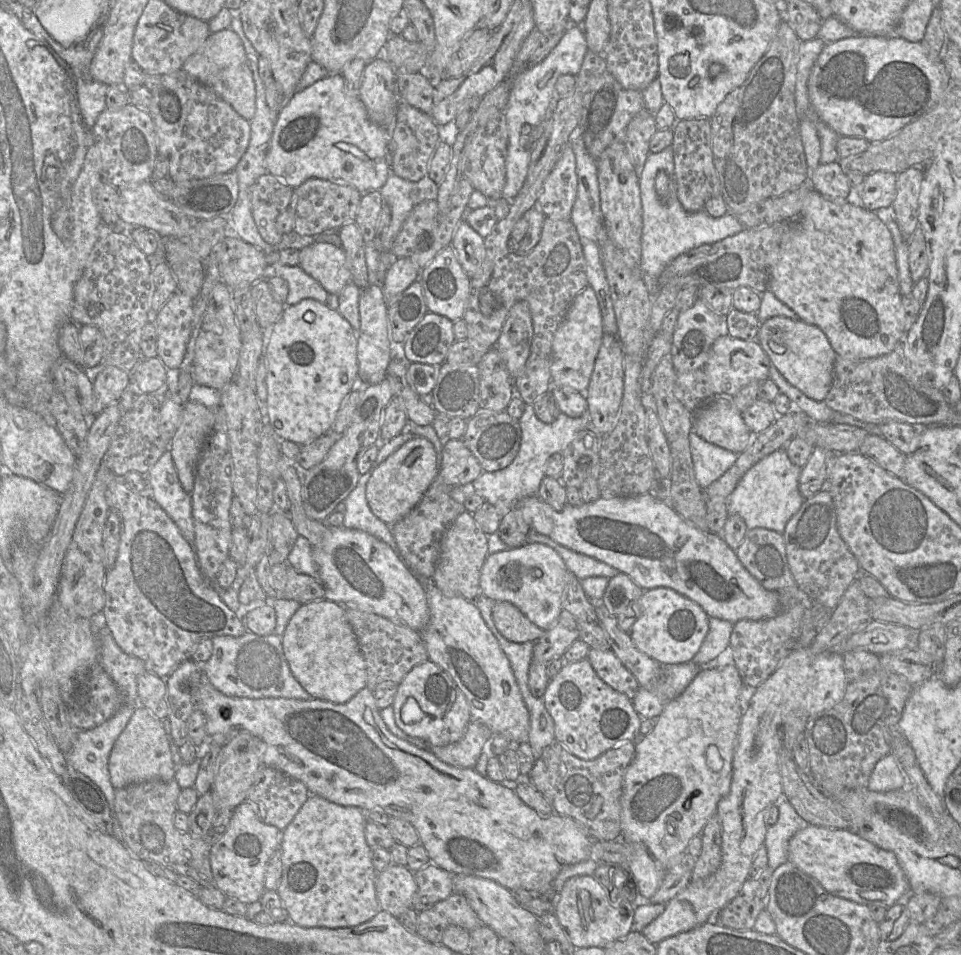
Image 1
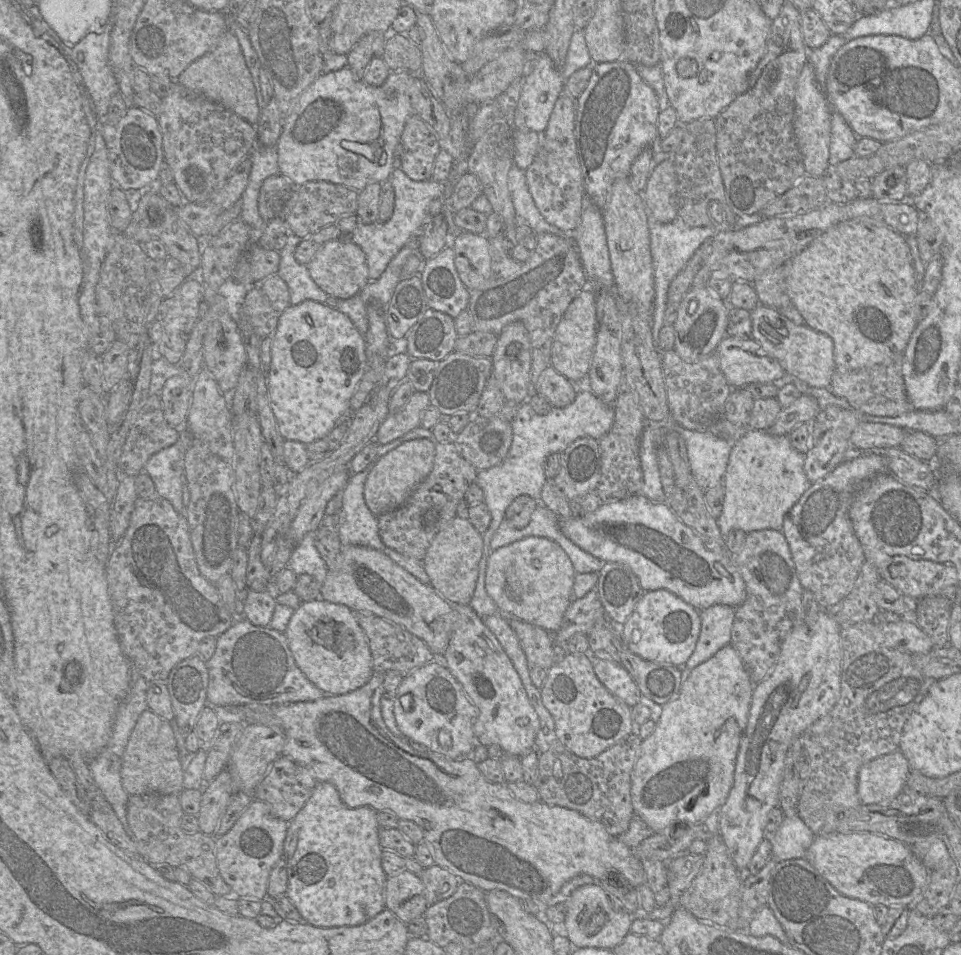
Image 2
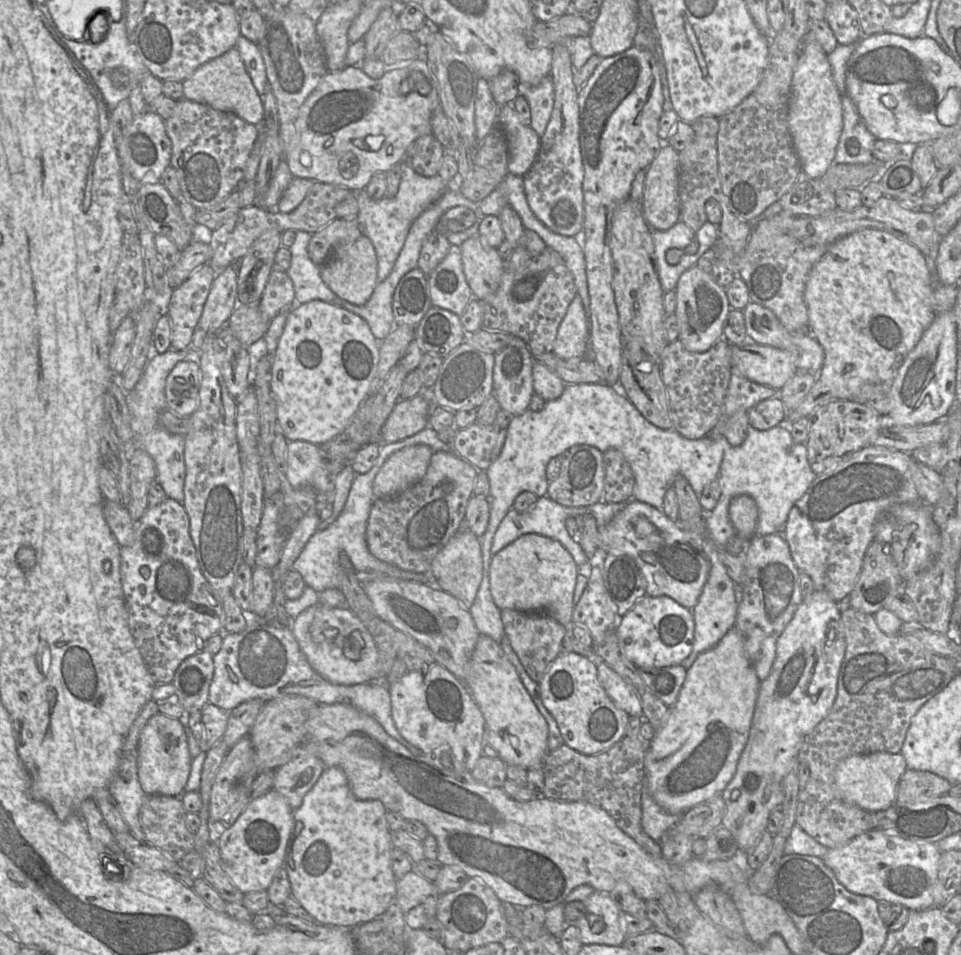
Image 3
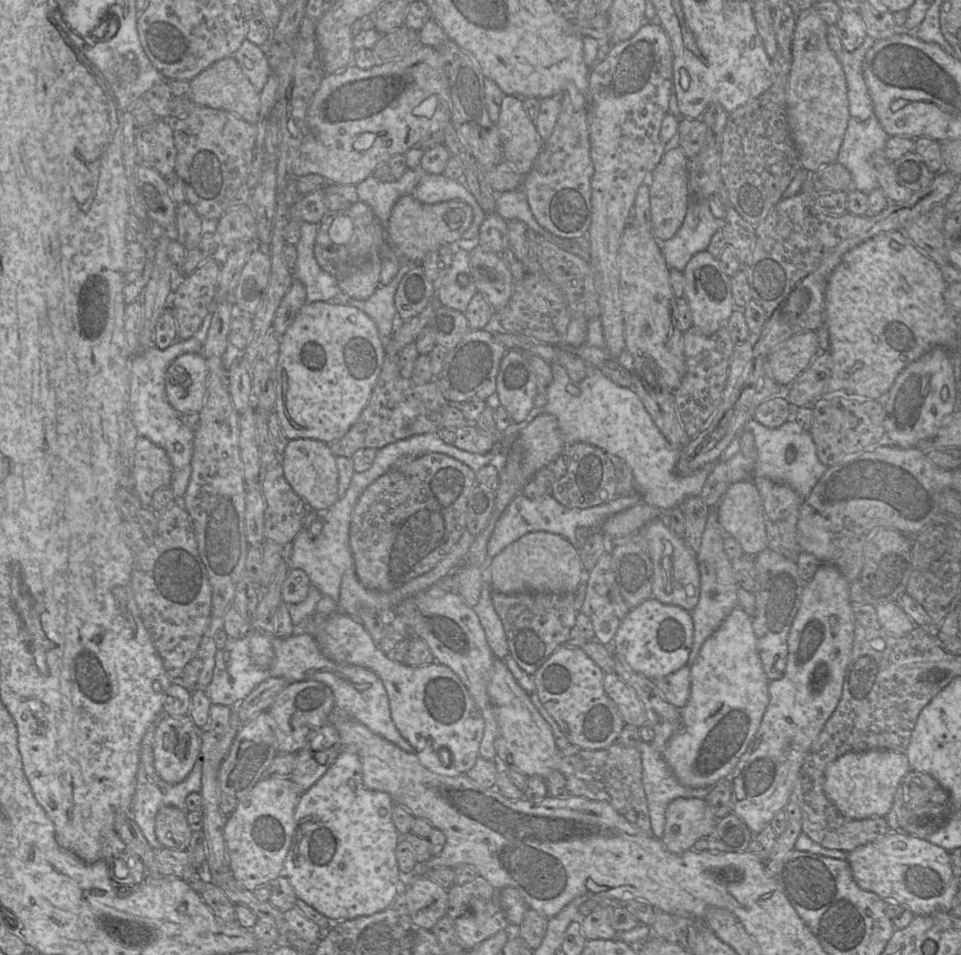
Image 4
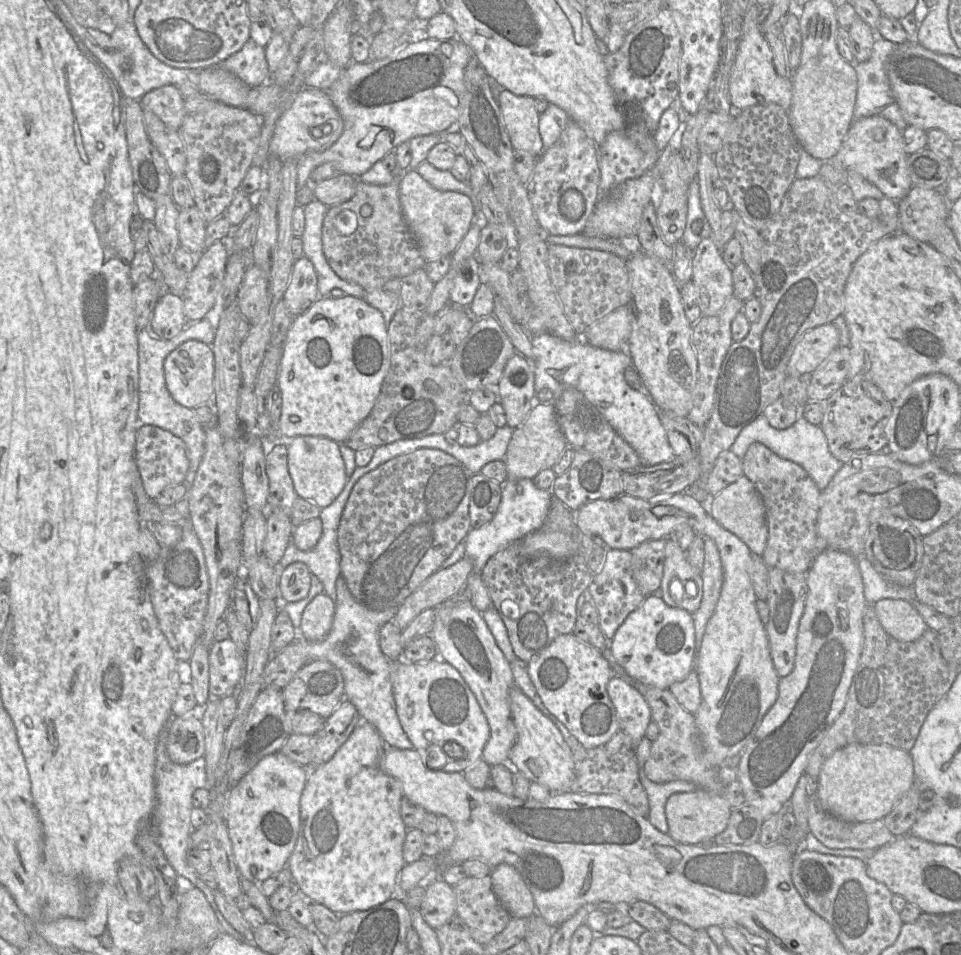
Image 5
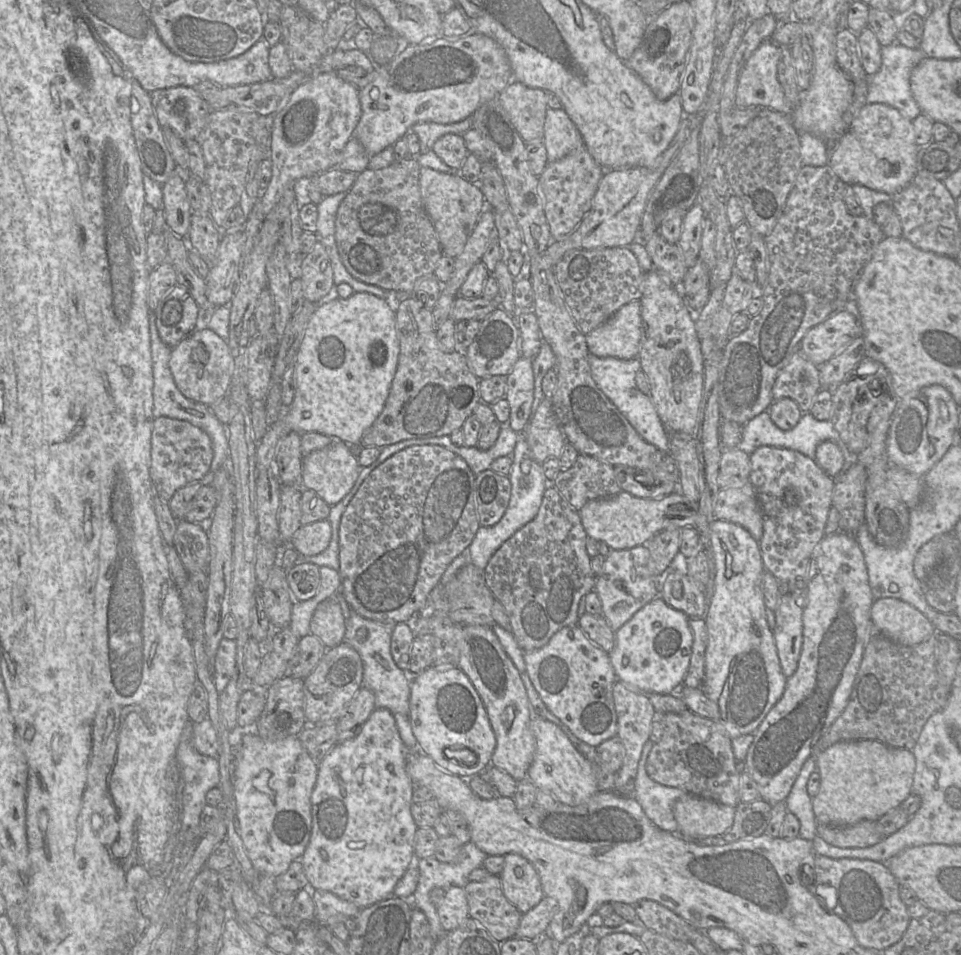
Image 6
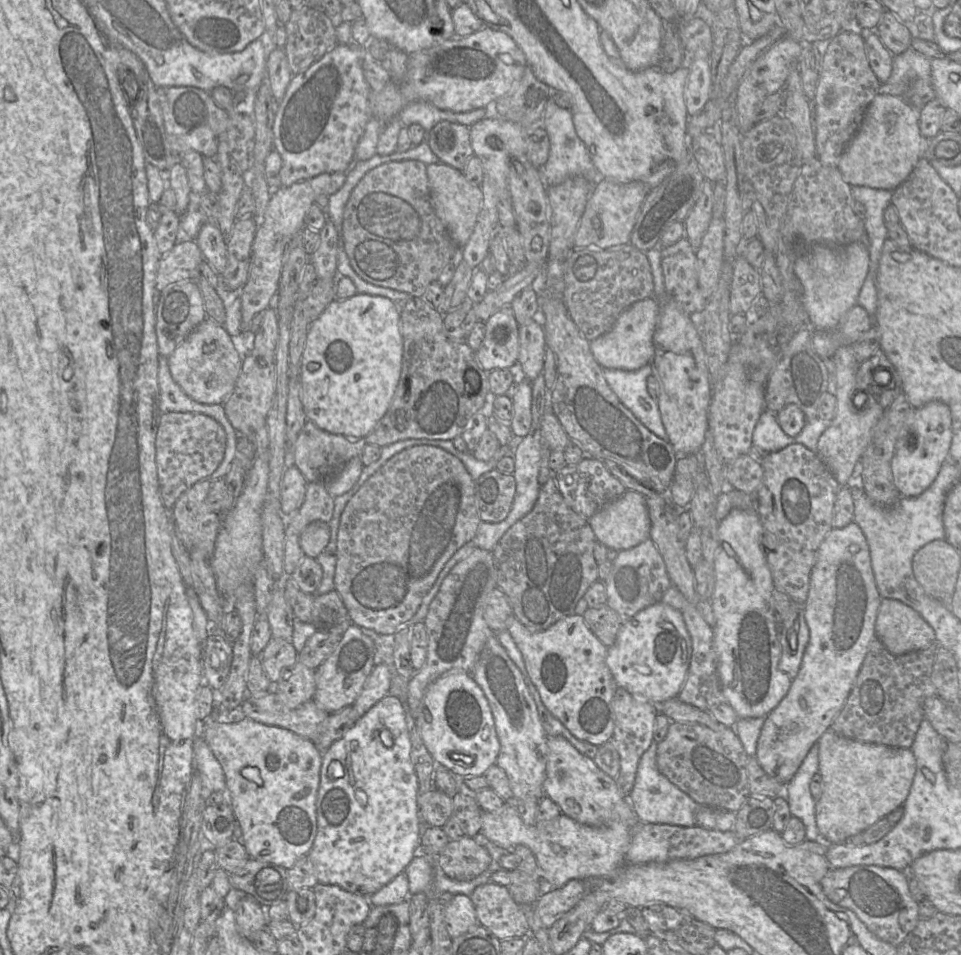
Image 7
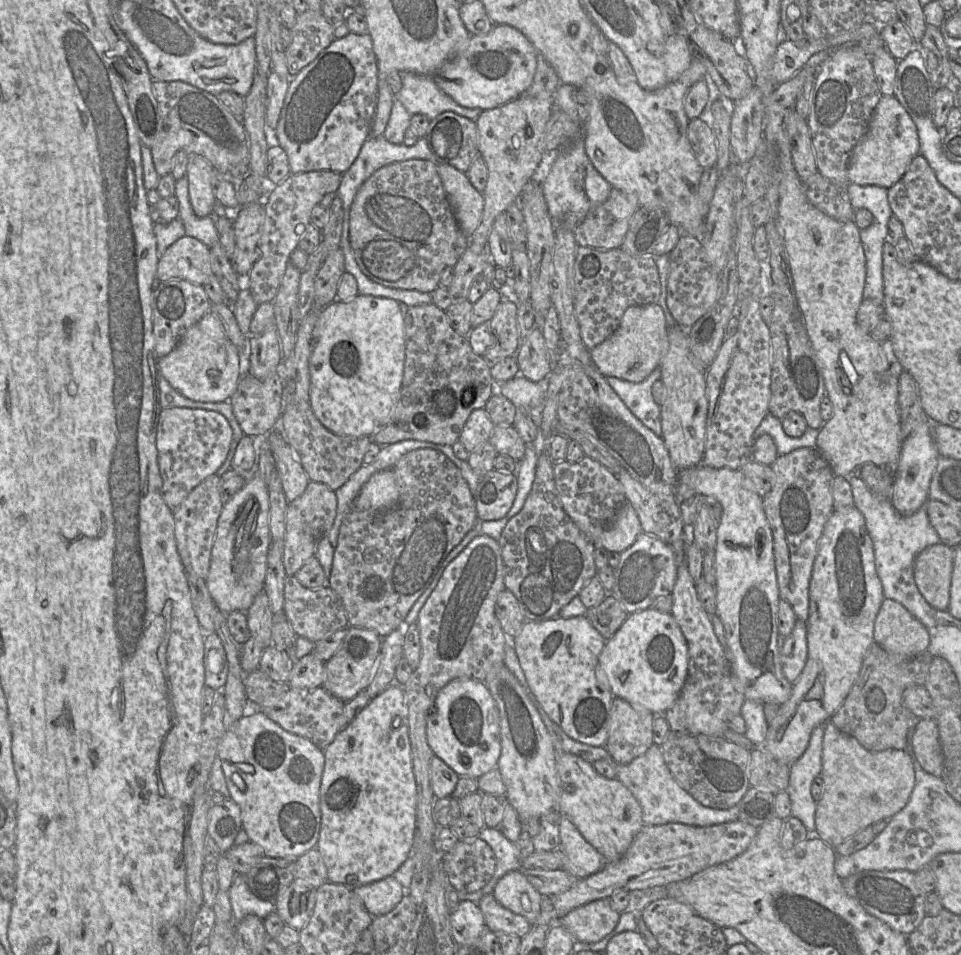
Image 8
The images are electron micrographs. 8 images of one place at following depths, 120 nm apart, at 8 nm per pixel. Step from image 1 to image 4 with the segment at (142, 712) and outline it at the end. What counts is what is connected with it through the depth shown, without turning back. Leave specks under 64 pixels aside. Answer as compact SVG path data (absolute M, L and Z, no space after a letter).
M165 716L155 729L153 739L154 767L157 774L167 783L182 782L191 772L201 752L201 730L192 719Z

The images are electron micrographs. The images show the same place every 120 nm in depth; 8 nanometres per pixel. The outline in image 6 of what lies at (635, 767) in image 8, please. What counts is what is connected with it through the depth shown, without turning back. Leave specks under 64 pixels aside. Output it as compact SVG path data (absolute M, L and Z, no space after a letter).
M647 740L643 746L635 780L635 799L645 815L660 829L678 834L673 805L688 793L681 788L659 784L646 772L646 761L654 743Z

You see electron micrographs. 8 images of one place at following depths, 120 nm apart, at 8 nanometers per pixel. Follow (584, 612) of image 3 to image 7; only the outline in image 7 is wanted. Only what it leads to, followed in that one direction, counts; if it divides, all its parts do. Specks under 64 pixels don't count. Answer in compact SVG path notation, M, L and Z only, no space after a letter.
M651 538L639 545L620 550L612 561L612 570L606 580L606 604L615 610L622 621L632 618L642 609L661 601L666 590L671 586L663 558Z

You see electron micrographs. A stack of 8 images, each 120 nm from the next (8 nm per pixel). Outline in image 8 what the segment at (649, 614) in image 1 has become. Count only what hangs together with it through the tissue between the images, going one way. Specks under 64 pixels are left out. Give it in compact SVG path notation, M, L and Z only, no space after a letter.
M649 607L628 615L615 634L607 639L599 655L598 665L605 673L614 696L639 704L654 715L664 715L676 701L687 678L688 645L671 613L662 613Z

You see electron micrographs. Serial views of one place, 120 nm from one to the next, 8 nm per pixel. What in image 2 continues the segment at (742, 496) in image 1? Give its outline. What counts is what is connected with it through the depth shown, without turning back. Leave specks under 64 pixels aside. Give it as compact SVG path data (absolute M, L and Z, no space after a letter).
M748 429L732 448L723 477L725 491L723 508L716 519L721 534L725 537L731 530L740 529L746 534L752 531L772 529L782 531L786 513L800 499L811 483L804 472L805 455L795 450L788 436L773 436L767 431Z

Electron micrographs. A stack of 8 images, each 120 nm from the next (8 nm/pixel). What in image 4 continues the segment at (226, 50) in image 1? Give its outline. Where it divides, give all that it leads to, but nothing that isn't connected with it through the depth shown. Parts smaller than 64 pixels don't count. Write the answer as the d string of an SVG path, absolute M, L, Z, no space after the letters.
M234 57L221 59L190 81L190 99L194 104L232 112L245 121L257 124L260 119L260 93L243 74Z

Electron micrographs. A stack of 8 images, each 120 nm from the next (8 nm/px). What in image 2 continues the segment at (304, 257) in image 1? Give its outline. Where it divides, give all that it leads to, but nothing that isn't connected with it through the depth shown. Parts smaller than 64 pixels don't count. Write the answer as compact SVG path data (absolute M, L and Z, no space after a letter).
M344 234L338 239L324 243L306 266L313 281L329 296L340 300L356 295L370 281L366 256L363 250L350 239L350 234Z

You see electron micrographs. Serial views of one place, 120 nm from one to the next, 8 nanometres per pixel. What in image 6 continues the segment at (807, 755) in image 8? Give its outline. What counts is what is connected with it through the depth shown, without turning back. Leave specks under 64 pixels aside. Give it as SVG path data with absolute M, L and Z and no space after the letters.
M816 755L810 756L802 766L785 803L787 810L793 813L800 824L799 837L812 841L817 836L817 820L812 806L812 798L807 792L810 775L816 771Z

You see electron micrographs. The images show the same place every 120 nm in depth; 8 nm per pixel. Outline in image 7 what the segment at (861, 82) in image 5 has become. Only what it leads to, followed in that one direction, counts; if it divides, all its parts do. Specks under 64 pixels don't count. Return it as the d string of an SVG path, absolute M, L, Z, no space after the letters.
M911 46L903 53L893 56L892 72L879 93L904 98L912 107L921 110L936 98L931 78L932 59Z

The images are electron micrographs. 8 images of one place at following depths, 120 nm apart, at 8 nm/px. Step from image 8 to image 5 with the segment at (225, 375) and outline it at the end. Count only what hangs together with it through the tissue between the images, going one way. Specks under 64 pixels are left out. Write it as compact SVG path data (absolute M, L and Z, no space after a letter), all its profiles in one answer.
M189 340L174 349L164 362L165 382L171 397L180 405L194 409L214 405L214 353L212 347L197 340Z

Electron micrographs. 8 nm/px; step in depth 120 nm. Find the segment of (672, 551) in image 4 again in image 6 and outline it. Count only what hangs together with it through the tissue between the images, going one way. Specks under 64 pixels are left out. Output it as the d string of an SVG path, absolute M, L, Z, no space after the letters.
M666 570L660 580L659 594L672 608L685 613L689 618L703 618L707 611L705 587L691 576Z

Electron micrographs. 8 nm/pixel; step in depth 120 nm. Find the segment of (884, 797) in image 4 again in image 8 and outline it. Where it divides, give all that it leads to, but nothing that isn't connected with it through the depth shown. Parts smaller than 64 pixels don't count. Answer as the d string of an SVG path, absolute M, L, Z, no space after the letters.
M829 720L824 724L820 776L823 793L817 802L815 829L819 839L833 849L868 826L893 817L906 805L914 787L913 763L905 750L868 751L855 738L840 732Z

